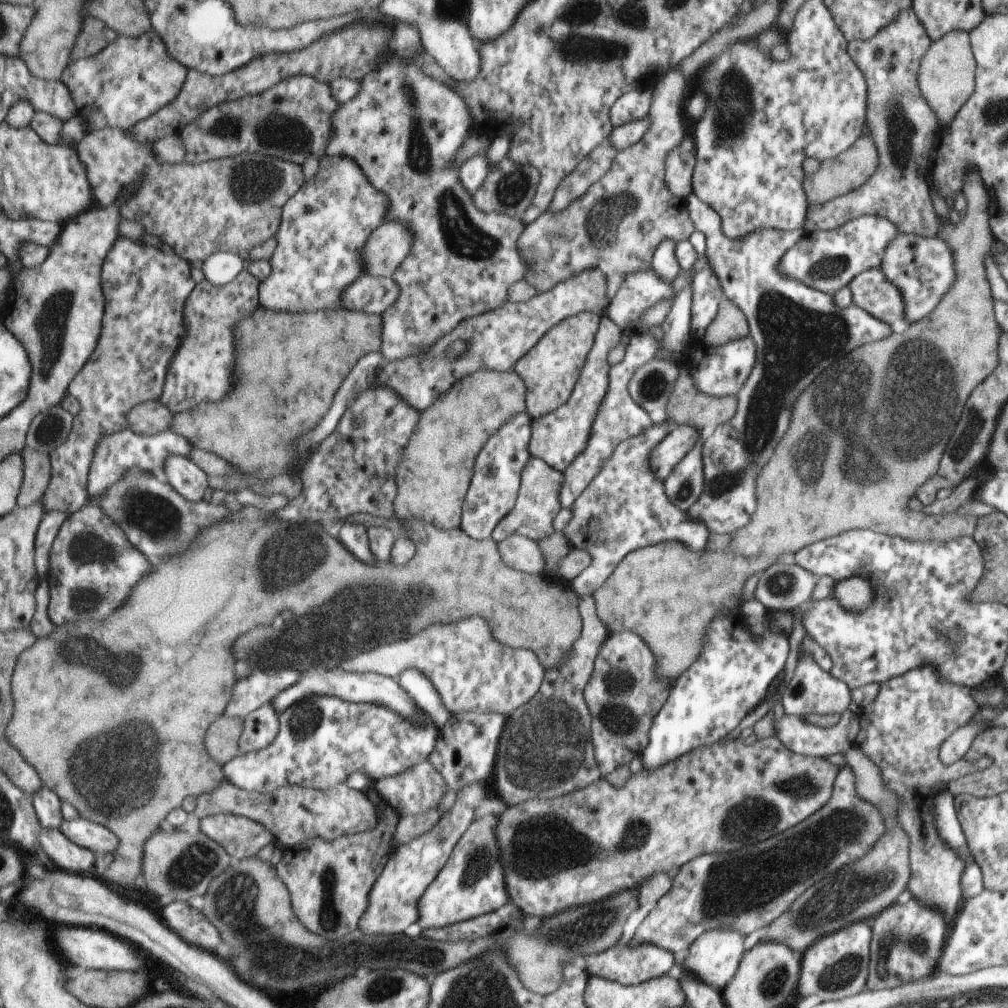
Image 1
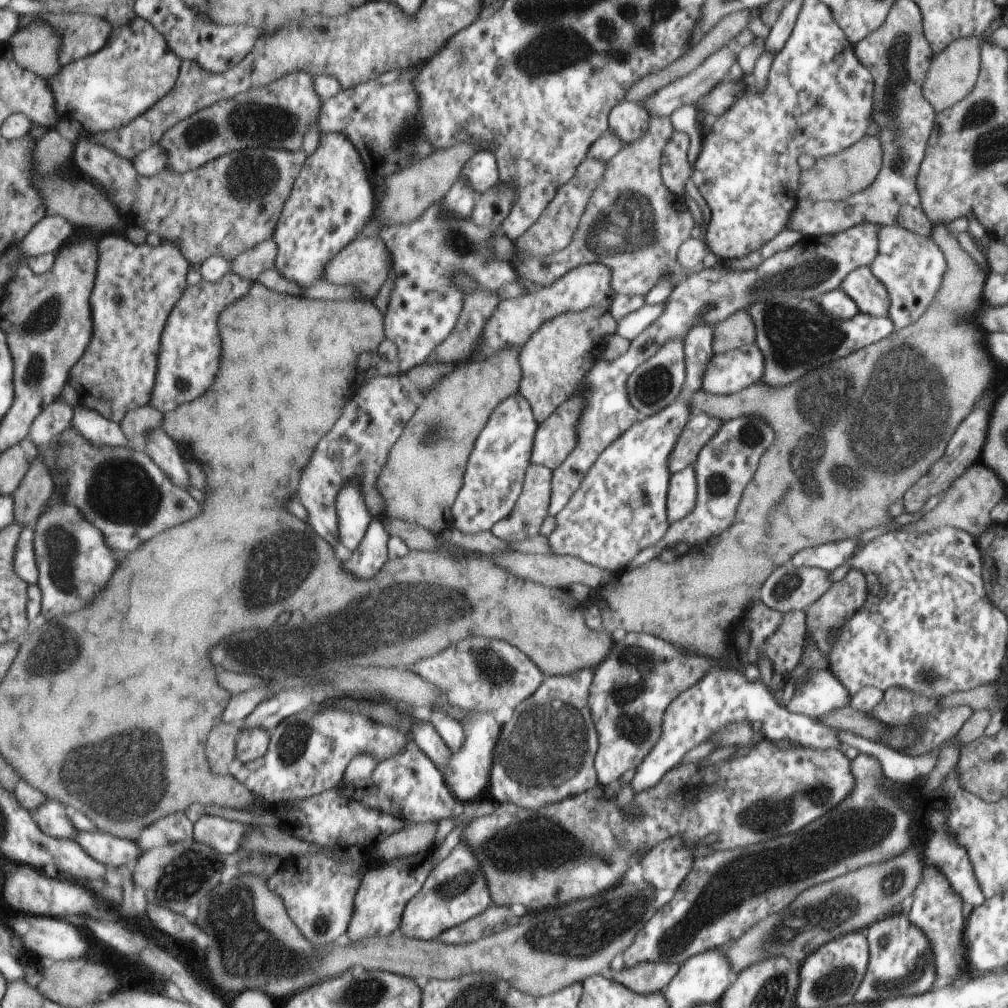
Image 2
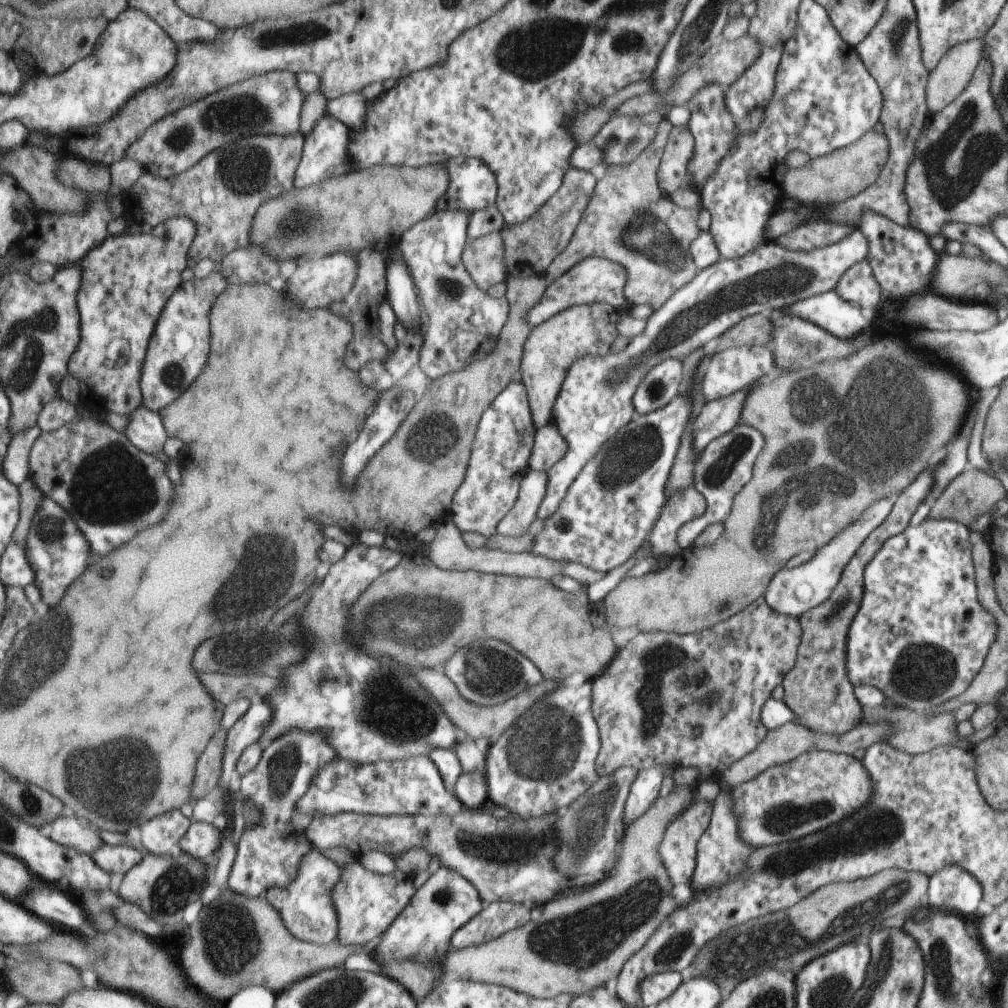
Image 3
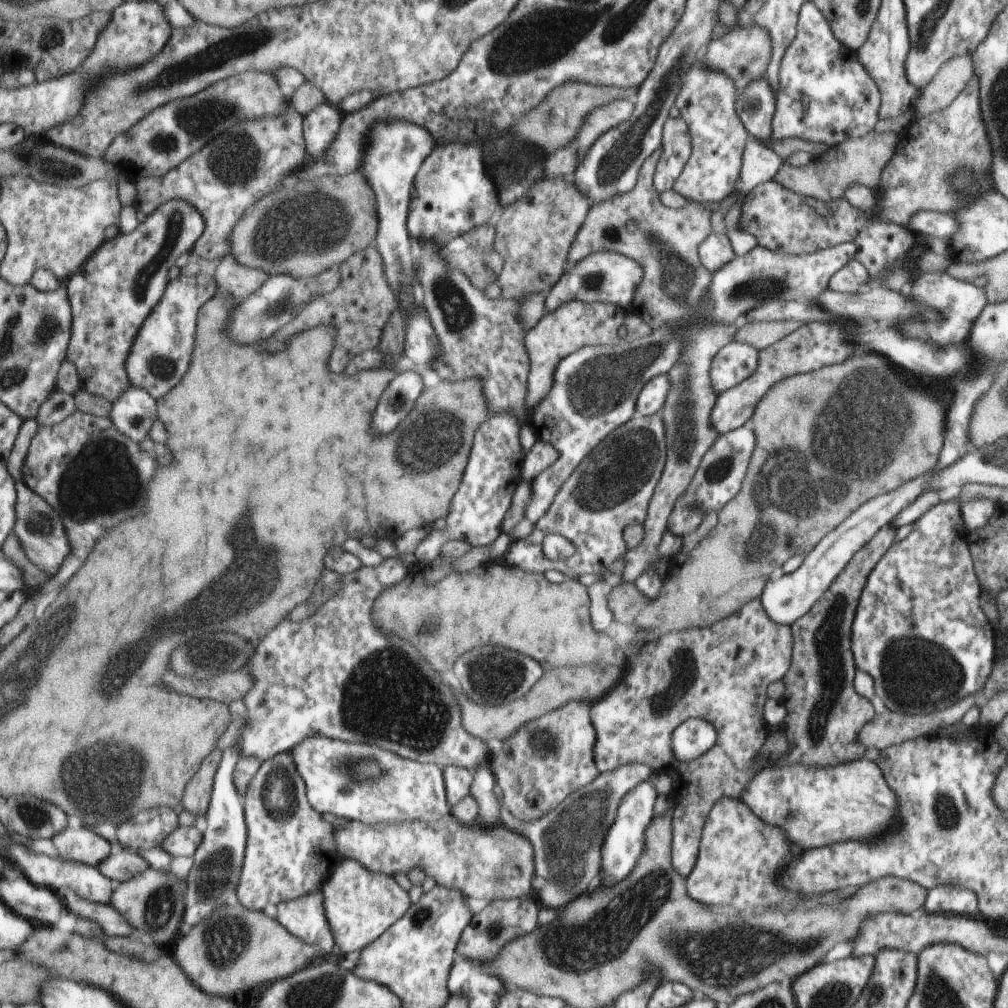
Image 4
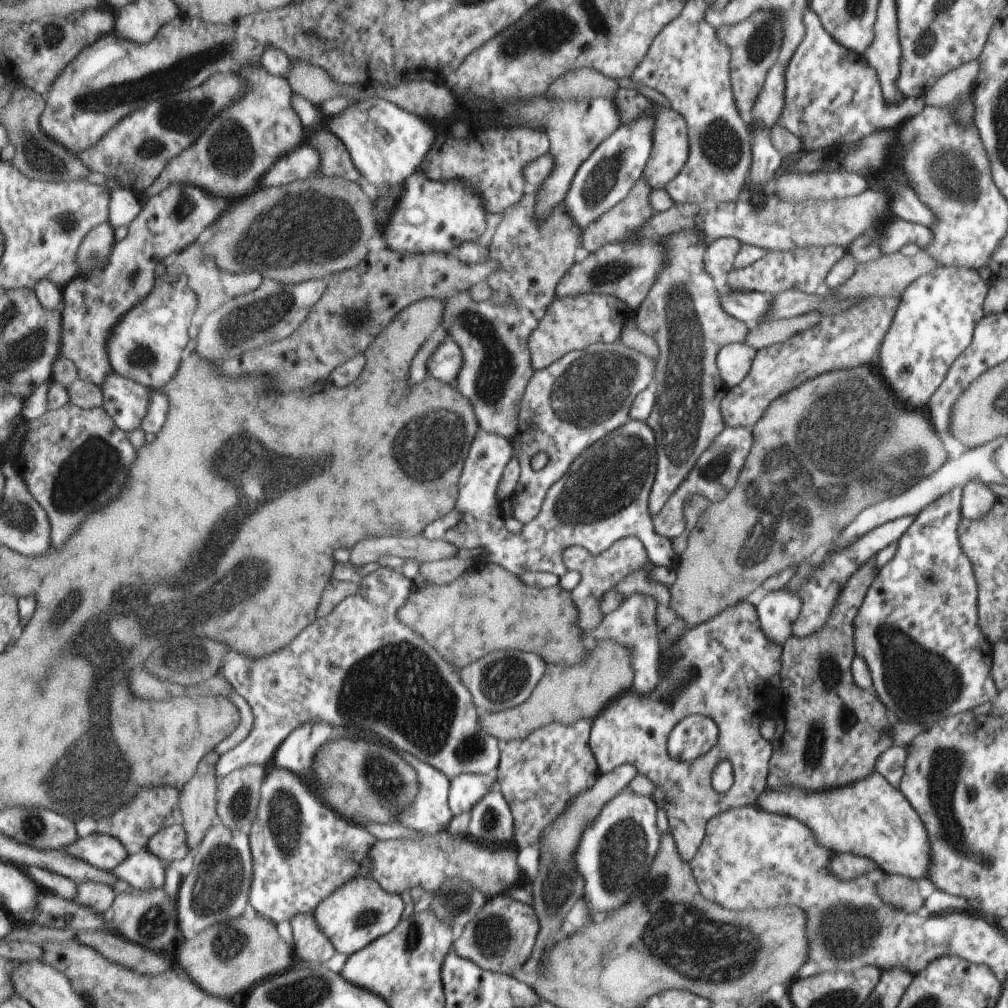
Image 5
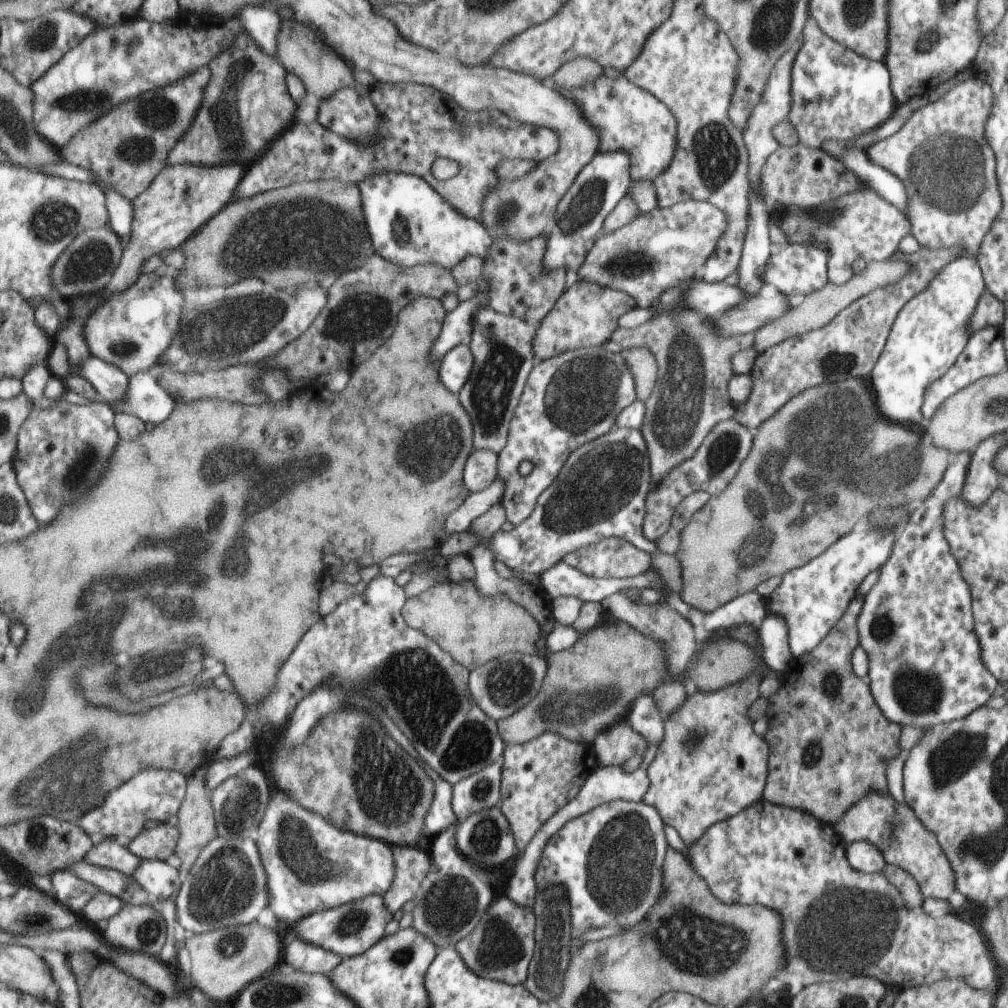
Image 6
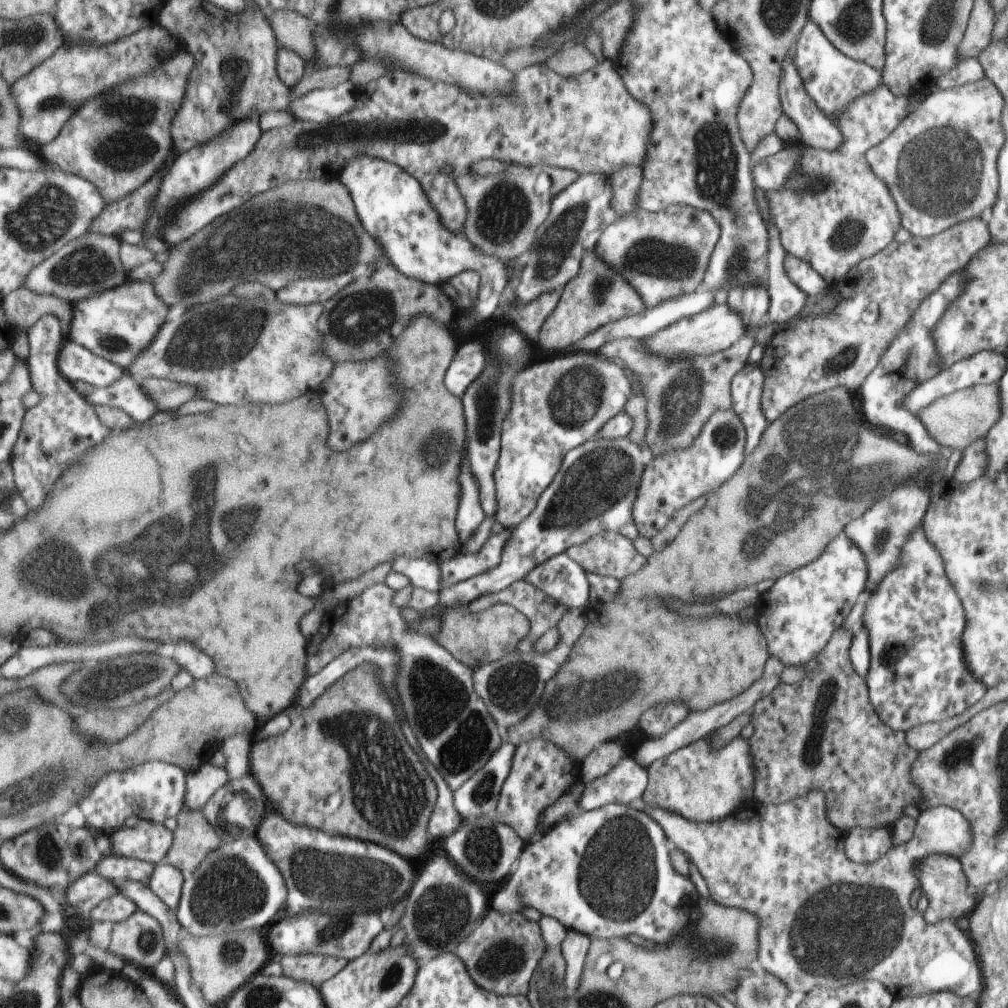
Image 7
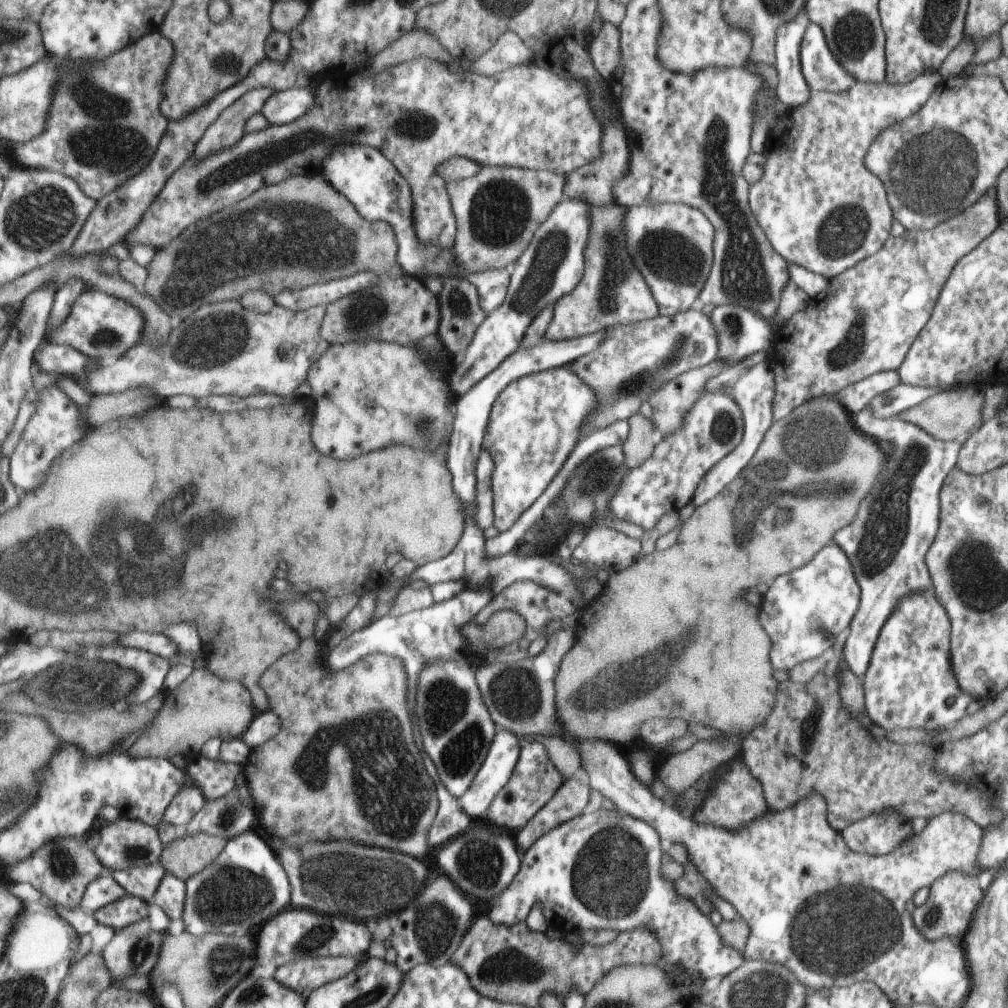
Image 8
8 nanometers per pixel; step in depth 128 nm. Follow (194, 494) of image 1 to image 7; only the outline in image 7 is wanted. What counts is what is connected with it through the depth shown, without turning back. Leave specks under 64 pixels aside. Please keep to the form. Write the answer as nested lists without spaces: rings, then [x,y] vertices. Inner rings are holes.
[[[65,339],[62,344],[58,365],[60,371],[72,383],[85,381],[98,389],[117,382],[124,370],[106,358],[94,355],[88,348]]]

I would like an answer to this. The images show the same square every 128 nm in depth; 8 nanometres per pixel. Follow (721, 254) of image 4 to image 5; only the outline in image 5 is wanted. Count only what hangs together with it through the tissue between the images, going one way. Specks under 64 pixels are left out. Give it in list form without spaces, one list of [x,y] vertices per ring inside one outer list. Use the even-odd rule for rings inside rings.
[[[719,237],[704,248],[704,269],[712,280],[725,276],[732,269],[733,258],[741,245],[735,237]]]

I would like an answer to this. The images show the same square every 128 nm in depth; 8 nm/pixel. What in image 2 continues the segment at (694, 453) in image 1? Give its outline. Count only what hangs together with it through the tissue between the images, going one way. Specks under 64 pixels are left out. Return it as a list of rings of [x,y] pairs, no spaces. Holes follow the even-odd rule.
[[[692,465],[671,473],[667,489],[669,525],[688,517],[695,509],[696,488],[696,472]]]

